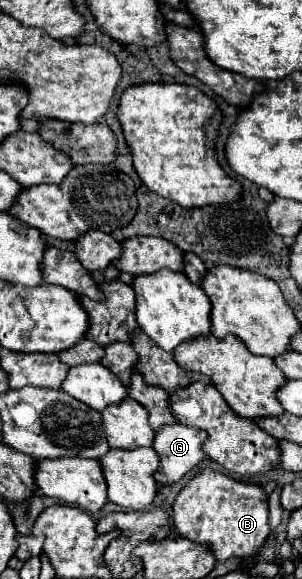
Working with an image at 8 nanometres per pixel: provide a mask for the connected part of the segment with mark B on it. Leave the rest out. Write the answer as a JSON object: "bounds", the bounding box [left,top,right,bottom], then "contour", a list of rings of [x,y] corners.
{"bounds":[173,468,271,562],"contour":[[[205,468],[201,474],[191,478],[175,498],[173,526],[179,536],[207,544],[219,562],[229,558],[253,558],[271,534],[265,490],[257,484],[245,484]]]}

